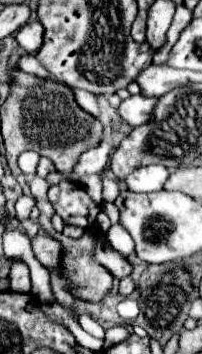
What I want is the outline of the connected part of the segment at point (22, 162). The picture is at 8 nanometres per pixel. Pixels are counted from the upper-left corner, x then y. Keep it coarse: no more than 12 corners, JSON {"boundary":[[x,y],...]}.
{"boundary":[[23,152],[19,168],[23,174],[35,174],[39,156],[37,152]]}

